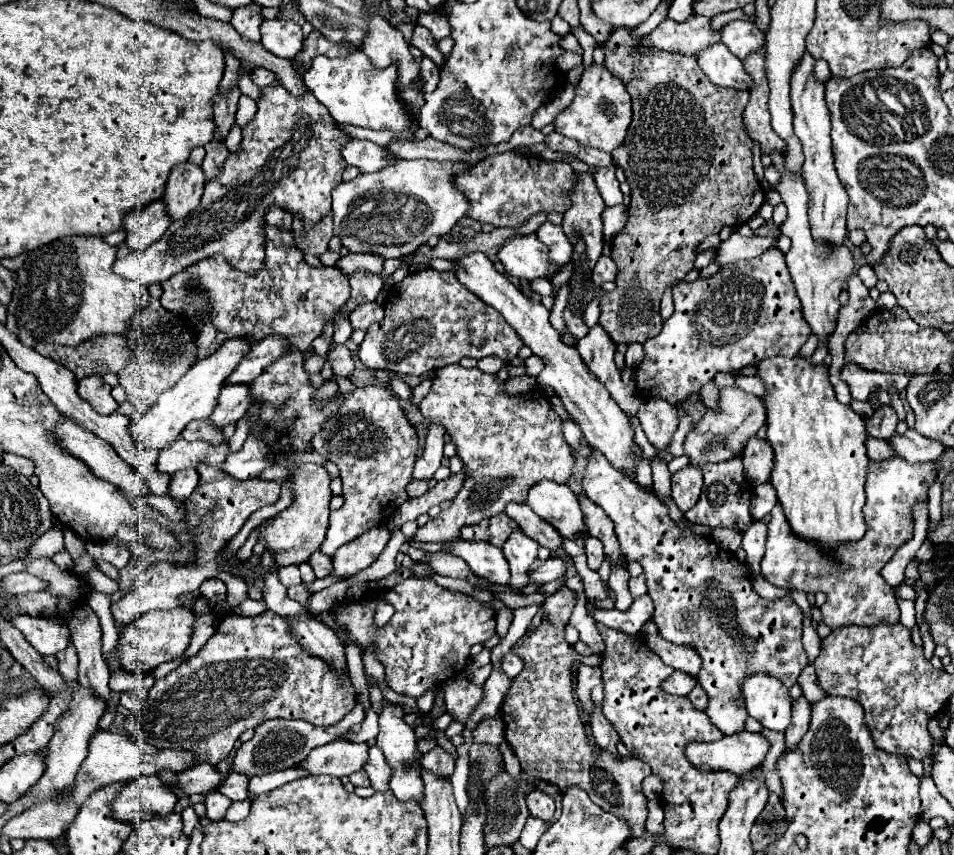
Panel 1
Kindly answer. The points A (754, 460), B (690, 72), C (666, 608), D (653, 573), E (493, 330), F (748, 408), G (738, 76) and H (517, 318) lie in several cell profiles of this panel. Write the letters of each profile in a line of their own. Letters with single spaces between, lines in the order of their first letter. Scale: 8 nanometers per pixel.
A
B
C D
E
F
G
H

